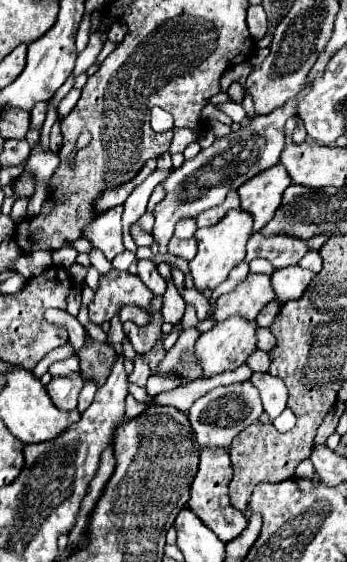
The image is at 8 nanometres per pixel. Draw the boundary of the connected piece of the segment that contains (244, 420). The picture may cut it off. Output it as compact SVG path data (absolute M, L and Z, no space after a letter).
M251 381L235 383L227 387L217 387L207 395L199 397L189 409L189 421L195 431L195 437L201 447L229 447L233 437L255 423L263 413L259 391L251 385Z

